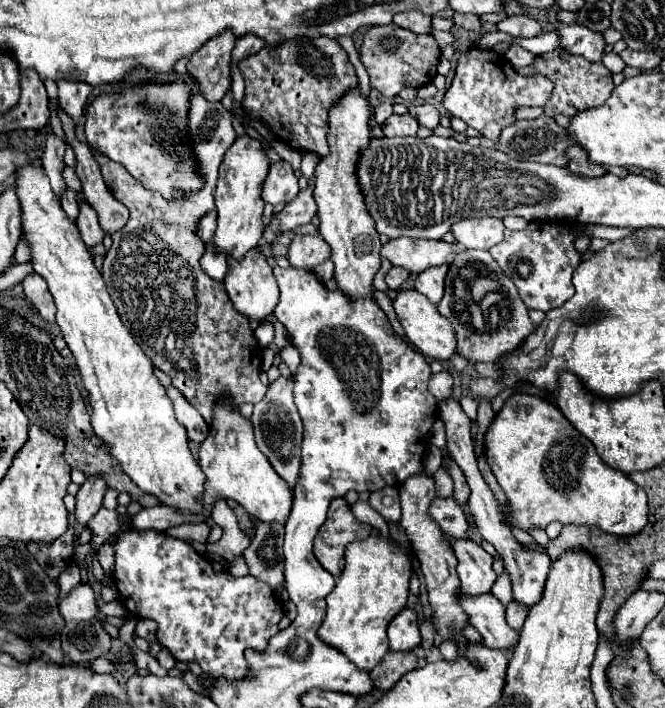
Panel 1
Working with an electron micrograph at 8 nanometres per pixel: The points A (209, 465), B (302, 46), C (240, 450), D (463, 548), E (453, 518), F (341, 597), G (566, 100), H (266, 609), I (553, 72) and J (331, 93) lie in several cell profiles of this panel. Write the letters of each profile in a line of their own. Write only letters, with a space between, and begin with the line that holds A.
A C
B J
D
E
F
G I
H

